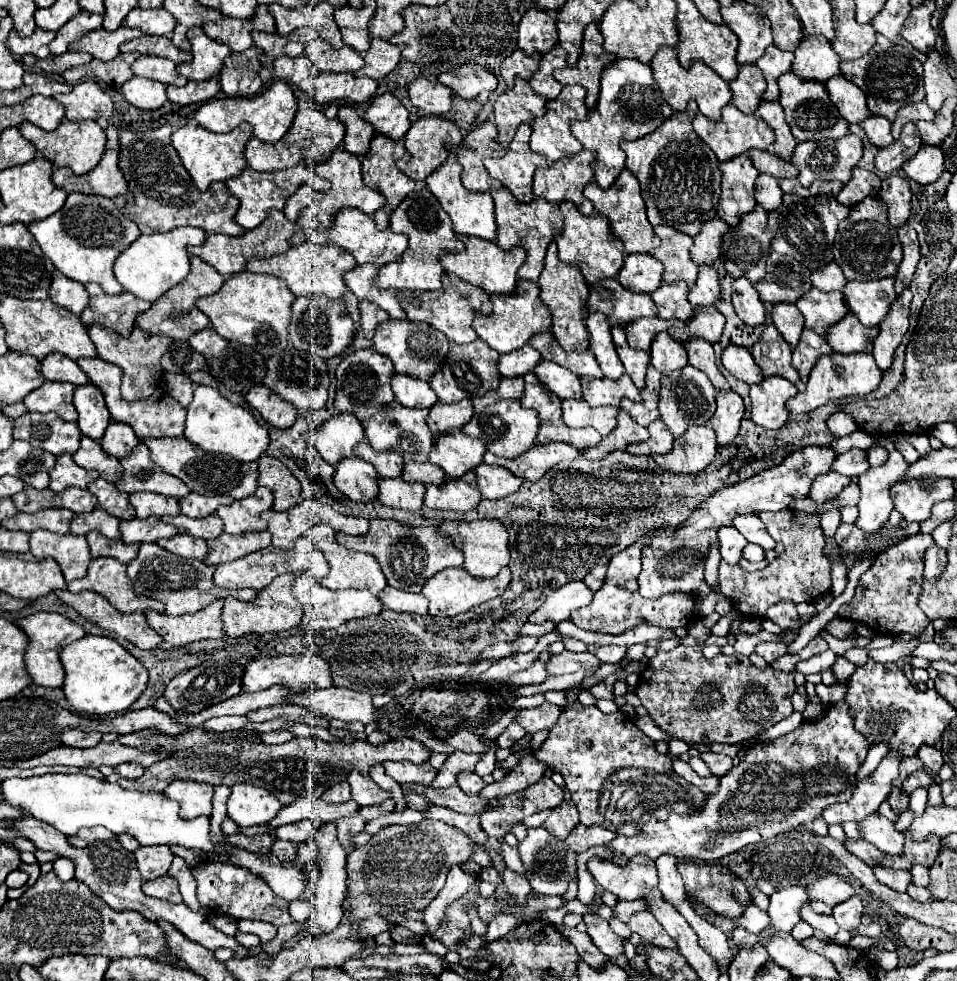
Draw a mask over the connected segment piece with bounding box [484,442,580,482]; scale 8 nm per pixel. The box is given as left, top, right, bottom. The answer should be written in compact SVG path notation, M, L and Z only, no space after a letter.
M554 442L548 446L542 444L534 444L534 448L530 448L530 452L526 452L526 456L518 456L512 460L502 460L492 456L492 452L484 454L484 462L486 464L498 464L502 468L508 468L514 476L536 482L540 480L554 464L564 462L564 460L574 460L578 458L580 452L564 442Z

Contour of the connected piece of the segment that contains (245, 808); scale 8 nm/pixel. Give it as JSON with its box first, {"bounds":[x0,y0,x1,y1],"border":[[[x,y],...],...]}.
{"bounds":[227,784,280,826],"border":[[[234,784],[227,801],[227,814],[238,826],[268,824],[280,808],[276,796],[252,784]]]}

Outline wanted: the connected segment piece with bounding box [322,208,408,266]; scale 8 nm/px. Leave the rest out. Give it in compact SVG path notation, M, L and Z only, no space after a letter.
M344 208L336 214L334 224L330 230L322 232L328 244L334 244L338 248L348 250L358 264L374 264L374 266L384 266L390 262L400 262L404 250L408 248L408 236L396 234L392 230L378 230L374 220L354 208Z

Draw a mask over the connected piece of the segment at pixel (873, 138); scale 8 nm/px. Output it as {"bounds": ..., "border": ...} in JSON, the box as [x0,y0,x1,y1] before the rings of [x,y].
{"bounds":[860,116,894,148],"border":[[[870,116],[868,120],[864,120],[860,124],[860,128],[864,128],[864,132],[868,134],[868,140],[878,148],[886,148],[886,146],[890,146],[890,142],[894,142],[894,138],[890,134],[892,122],[886,120],[884,116]]]}

